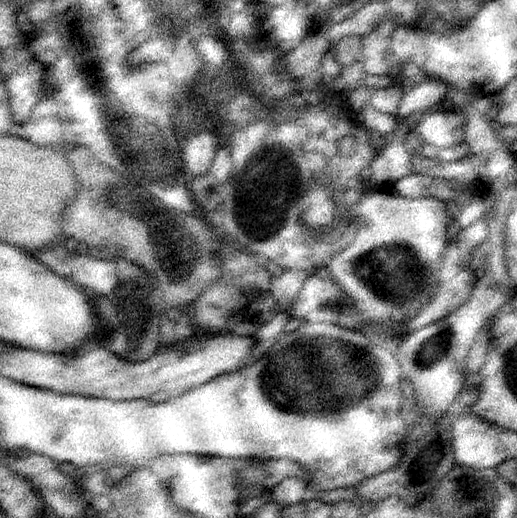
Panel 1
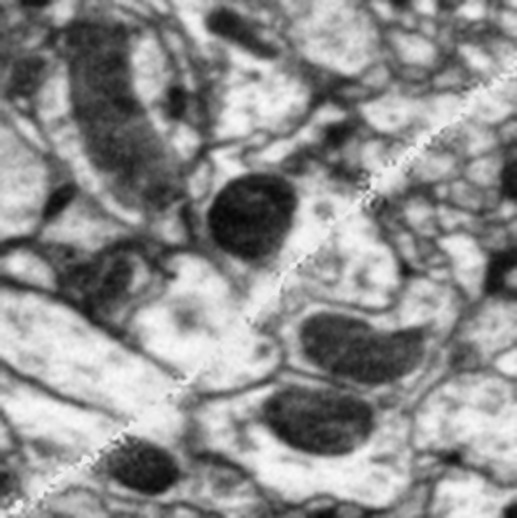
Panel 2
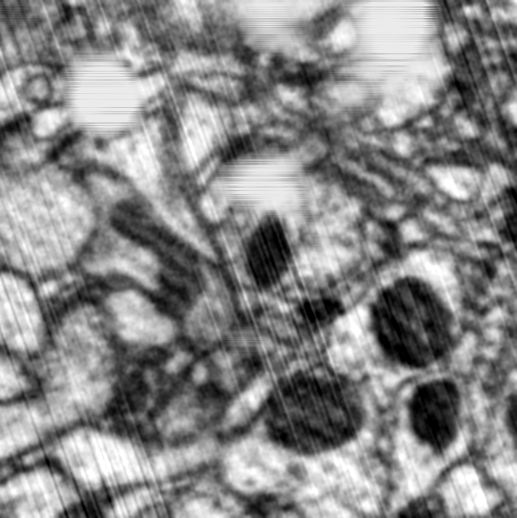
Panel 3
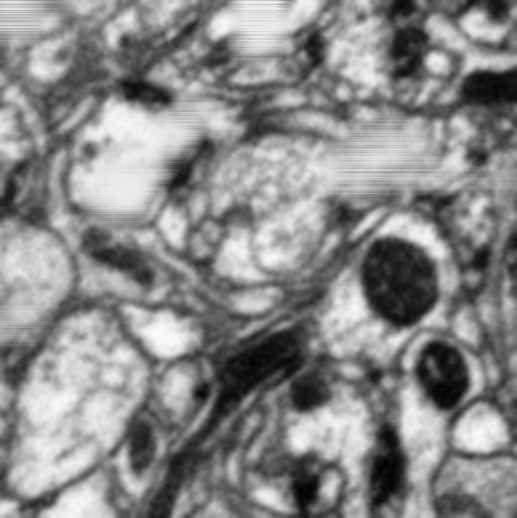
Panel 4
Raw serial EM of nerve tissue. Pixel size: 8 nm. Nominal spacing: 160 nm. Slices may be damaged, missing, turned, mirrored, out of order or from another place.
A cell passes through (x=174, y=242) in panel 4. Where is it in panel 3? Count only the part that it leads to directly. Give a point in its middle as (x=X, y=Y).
(x=215, y=206)

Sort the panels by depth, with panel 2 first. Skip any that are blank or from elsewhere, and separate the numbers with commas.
2, 1, 3, 4

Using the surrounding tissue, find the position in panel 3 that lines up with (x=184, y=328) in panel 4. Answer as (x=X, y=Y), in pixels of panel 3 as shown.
(x=202, y=321)

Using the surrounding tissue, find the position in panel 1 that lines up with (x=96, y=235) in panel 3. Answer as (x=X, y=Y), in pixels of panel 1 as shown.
(x=88, y=206)

